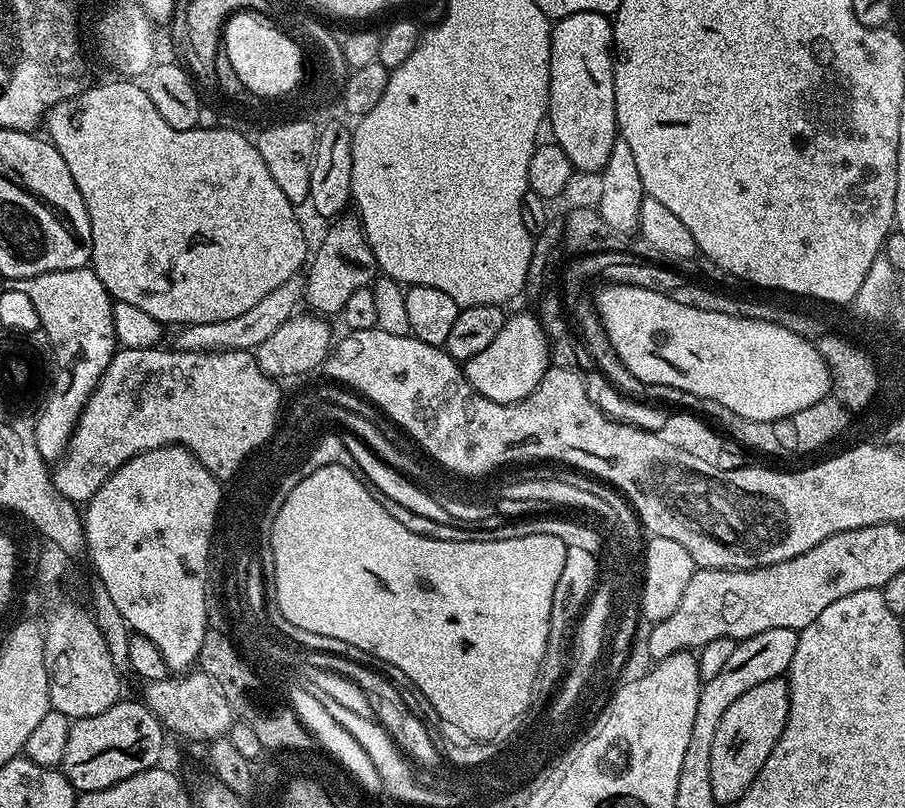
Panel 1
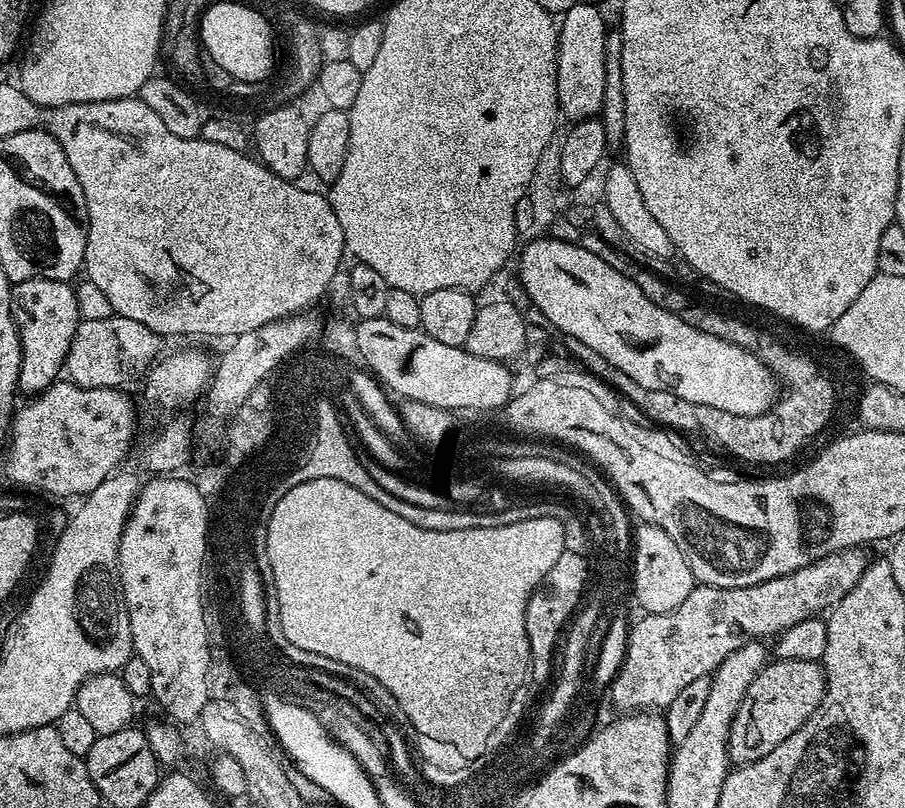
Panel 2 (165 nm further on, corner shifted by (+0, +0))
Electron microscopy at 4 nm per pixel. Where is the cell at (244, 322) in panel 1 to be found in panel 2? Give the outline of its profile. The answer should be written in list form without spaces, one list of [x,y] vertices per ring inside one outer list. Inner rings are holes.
[[[113,314],[105,320],[81,320],[72,339],[66,361],[66,376],[73,384],[83,388],[120,388],[128,386],[135,376],[143,377],[148,369],[162,355],[162,338],[150,326],[142,326],[142,322],[134,322],[134,318],[122,318]]]

